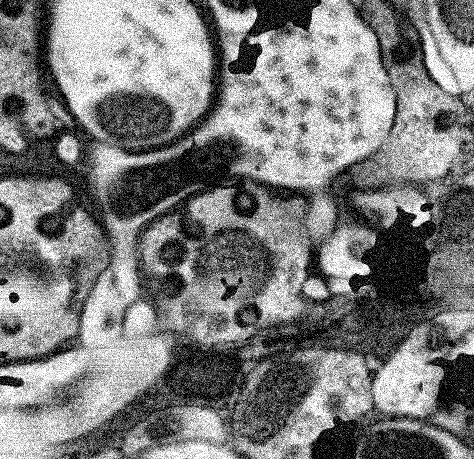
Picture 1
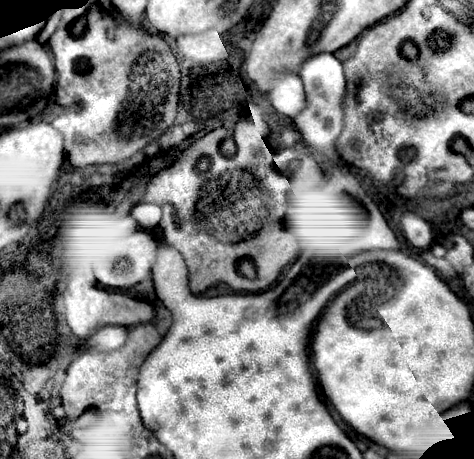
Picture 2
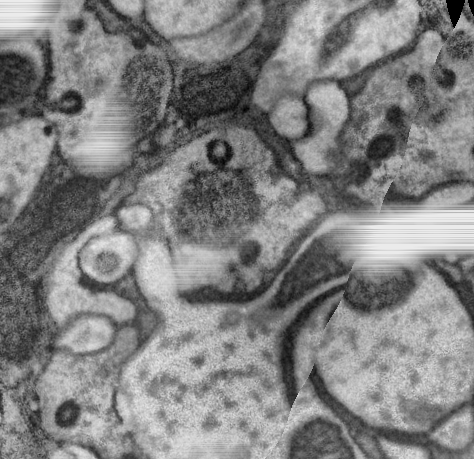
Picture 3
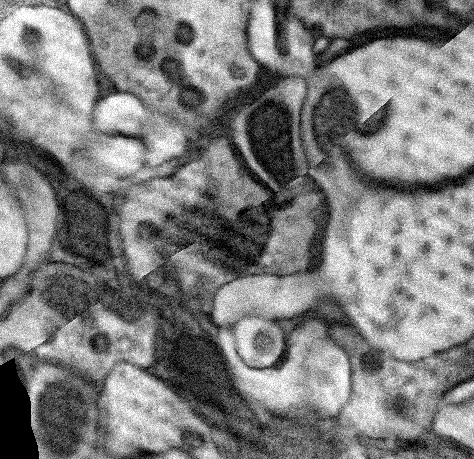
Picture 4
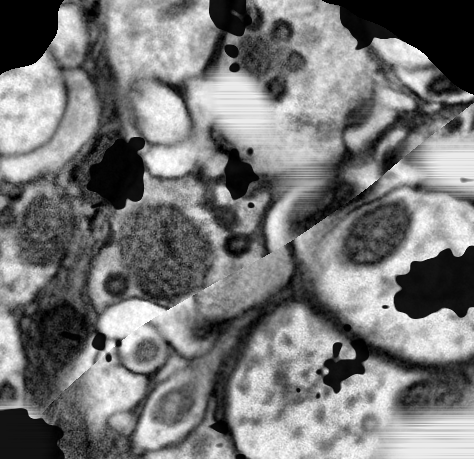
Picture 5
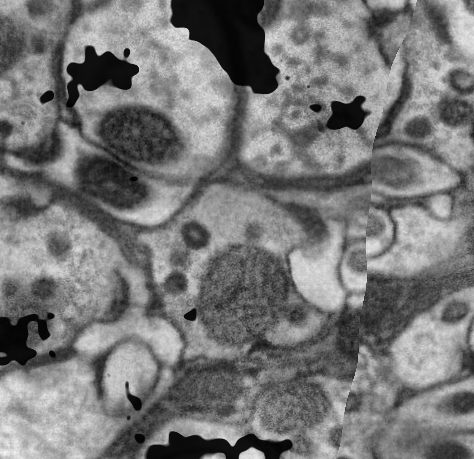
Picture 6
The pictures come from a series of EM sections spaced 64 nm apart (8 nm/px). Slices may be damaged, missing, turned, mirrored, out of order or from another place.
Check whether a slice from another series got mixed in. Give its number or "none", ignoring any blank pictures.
none

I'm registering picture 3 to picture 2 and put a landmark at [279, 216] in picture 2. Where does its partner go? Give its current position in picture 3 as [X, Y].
[266, 223]

